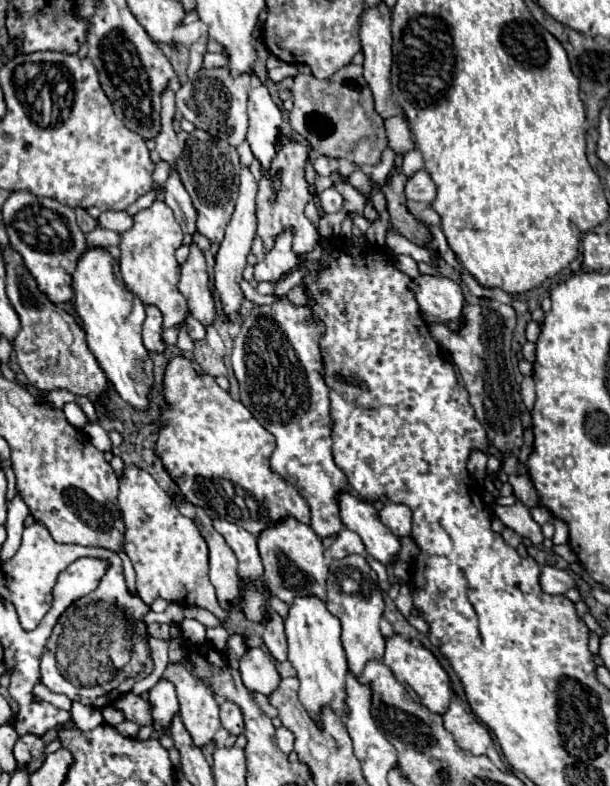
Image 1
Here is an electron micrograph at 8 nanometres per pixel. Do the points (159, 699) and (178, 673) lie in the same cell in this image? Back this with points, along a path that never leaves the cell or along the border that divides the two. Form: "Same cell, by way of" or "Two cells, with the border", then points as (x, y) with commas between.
Two cells, with the border (161, 678), (166, 678), (166, 680), (170, 680), (170, 682), (173, 682), (174, 686), (176, 687), (179, 702), (179, 715)

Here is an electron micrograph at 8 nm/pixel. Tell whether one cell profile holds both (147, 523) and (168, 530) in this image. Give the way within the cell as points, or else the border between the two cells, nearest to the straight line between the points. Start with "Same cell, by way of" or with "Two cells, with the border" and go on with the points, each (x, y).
Same cell, by way of (157, 529)

